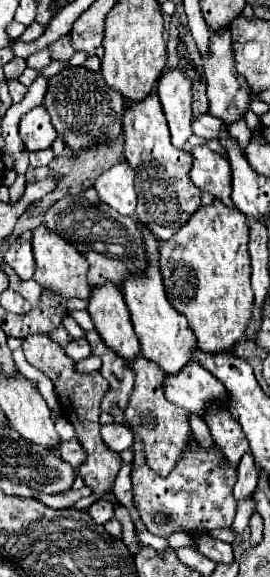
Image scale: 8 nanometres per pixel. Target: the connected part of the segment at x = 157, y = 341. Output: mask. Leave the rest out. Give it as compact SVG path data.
M140 227L140 231L146 241L148 269L146 269L146 275L140 279L126 279L122 285L122 291L124 291L126 305L130 309L136 337L142 347L142 355L148 361L156 363L158 367L162 367L168 375L176 375L178 371L184 369L184 365L188 365L188 361L192 361L192 357L194 357L192 351L196 349L196 335L194 335L190 323L184 319L184 315L180 315L166 299L166 293L162 287L162 275L160 275L160 267L158 267L156 237L152 237L152 233L146 227Z

